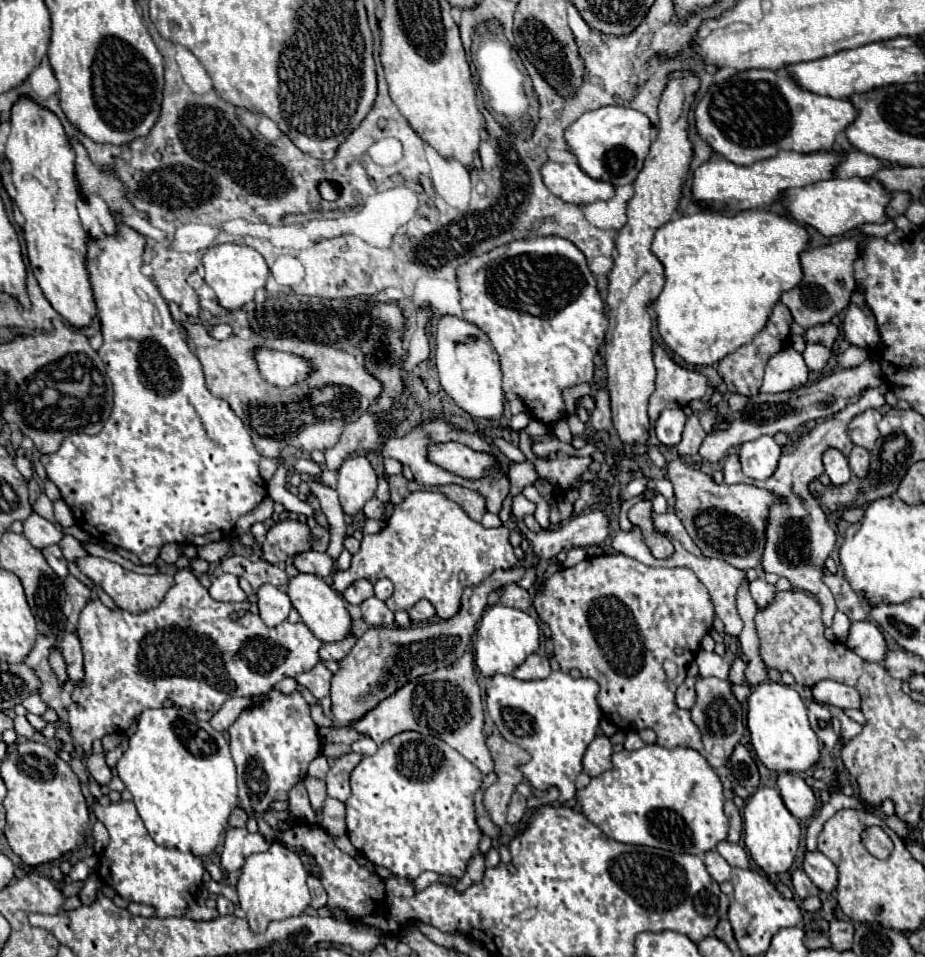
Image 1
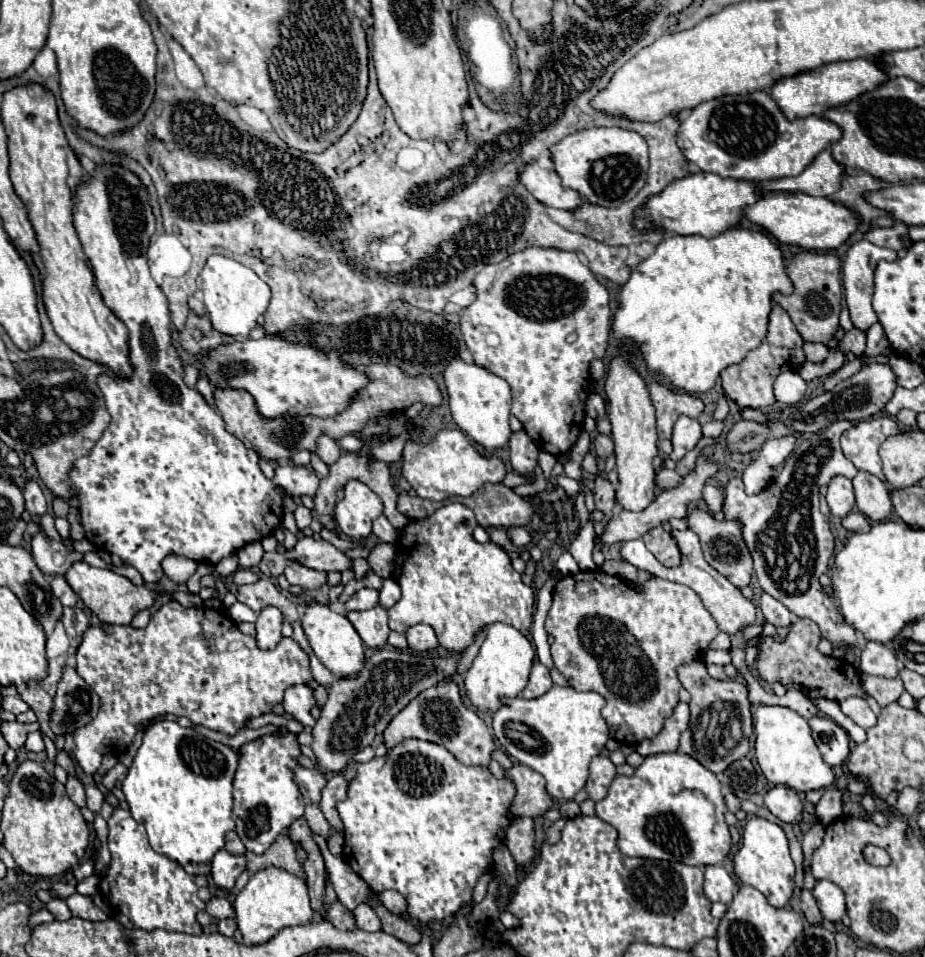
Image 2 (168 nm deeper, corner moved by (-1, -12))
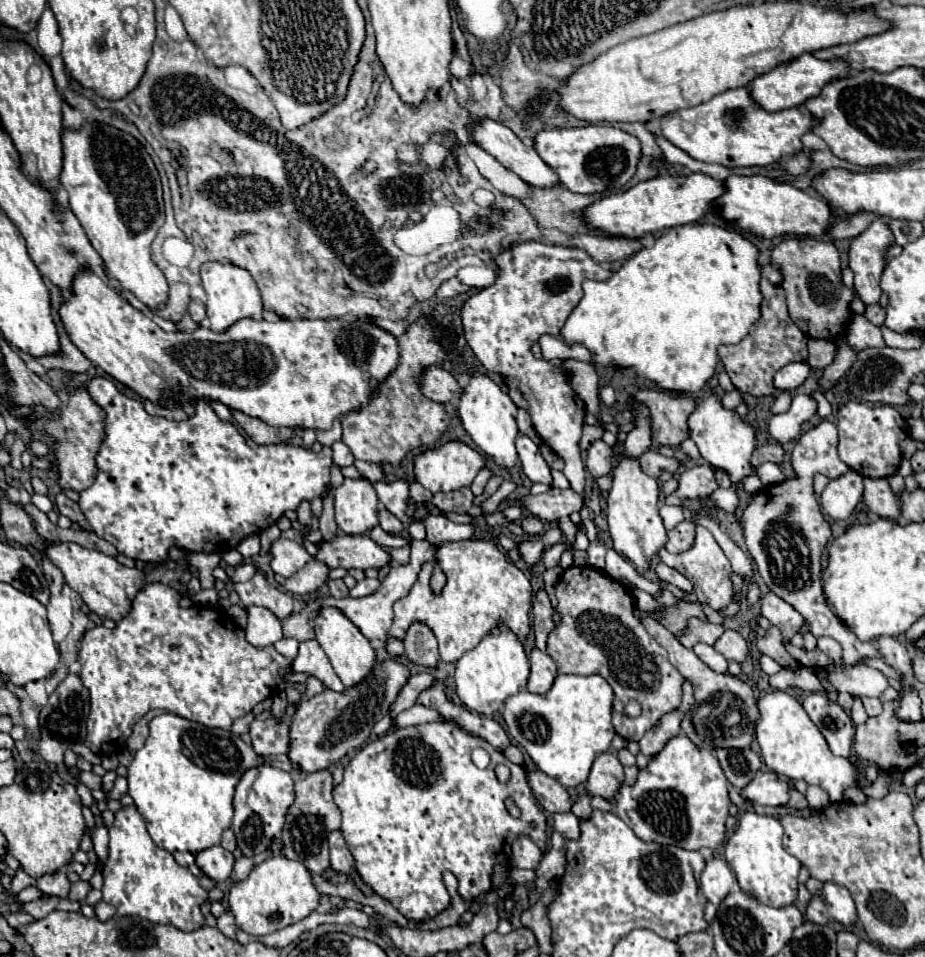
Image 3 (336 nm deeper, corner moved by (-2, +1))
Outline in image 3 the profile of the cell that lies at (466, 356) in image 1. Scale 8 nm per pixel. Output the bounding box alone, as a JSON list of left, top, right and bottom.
[459,373,519,469]

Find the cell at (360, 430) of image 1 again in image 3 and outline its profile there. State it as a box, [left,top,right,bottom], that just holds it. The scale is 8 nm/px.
[319,495,339,541]

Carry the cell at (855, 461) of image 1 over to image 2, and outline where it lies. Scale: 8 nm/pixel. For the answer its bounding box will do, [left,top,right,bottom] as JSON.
[852,472,892,522]

